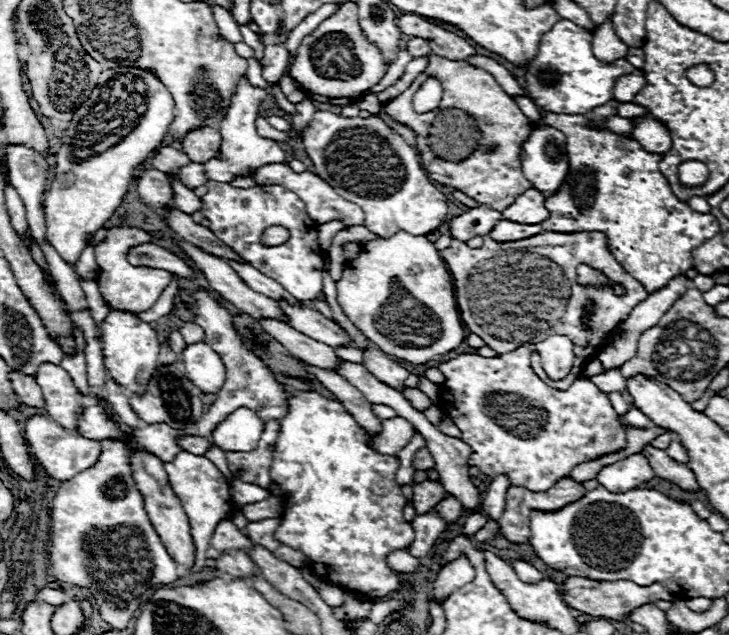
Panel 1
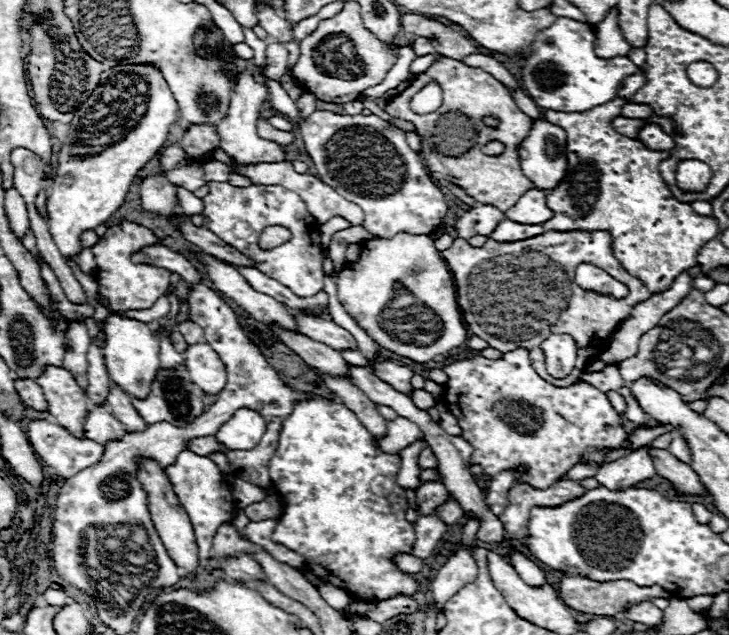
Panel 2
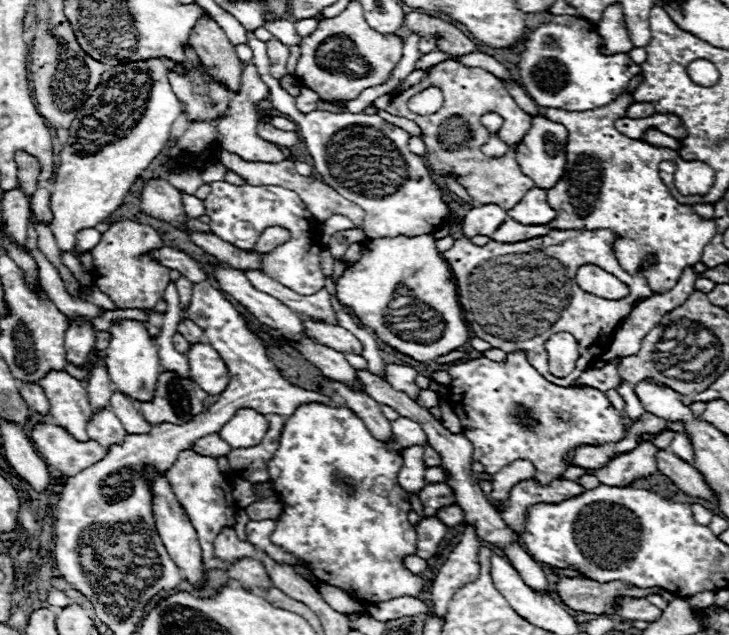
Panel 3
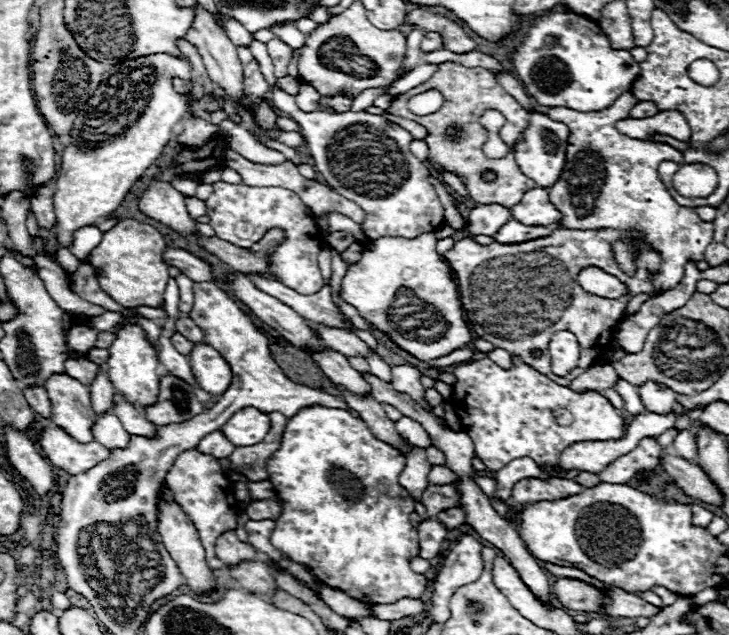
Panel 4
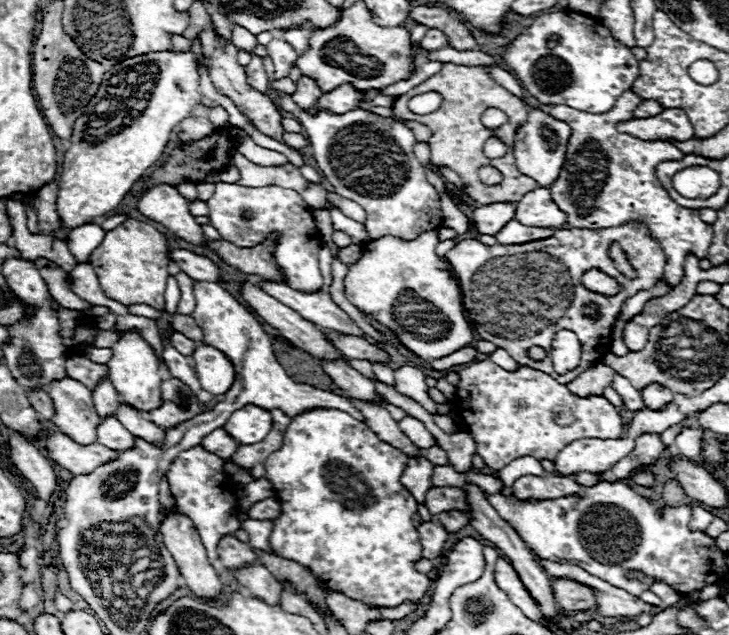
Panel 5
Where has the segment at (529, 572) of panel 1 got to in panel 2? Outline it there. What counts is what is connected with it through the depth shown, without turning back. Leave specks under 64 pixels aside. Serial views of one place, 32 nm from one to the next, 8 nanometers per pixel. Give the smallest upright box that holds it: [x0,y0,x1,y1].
[510,550,546,586]

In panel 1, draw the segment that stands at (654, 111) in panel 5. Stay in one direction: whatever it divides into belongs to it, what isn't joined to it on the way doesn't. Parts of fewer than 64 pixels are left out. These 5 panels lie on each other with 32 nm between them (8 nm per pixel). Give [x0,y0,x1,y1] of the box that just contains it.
[618,104,650,118]

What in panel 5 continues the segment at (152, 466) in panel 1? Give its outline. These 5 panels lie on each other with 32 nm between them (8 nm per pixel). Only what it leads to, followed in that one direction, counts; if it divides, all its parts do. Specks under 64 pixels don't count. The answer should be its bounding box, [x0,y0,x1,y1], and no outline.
[160,514,222,600]

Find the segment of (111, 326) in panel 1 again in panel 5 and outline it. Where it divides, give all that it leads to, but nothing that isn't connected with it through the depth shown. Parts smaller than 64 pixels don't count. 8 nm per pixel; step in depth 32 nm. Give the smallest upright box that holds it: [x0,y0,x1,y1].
[108,332,162,412]

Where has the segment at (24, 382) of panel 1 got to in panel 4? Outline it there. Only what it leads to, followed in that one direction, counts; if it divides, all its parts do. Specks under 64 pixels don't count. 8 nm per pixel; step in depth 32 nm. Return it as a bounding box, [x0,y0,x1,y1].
[24,386,52,418]

